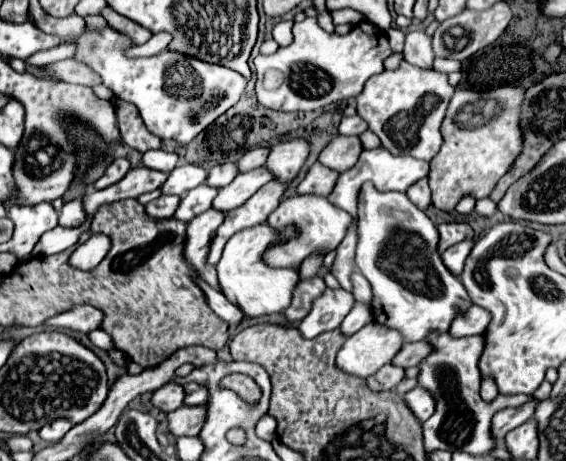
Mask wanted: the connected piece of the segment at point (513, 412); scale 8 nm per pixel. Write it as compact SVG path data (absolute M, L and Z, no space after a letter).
M533 398L533 400L525 402L525 404L519 406L519 408L505 408L505 410L501 410L501 412L497 412L497 414L493 416L493 434L495 434L497 442L501 442L507 432L511 432L513 428L517 428L517 426L521 426L523 422L527 422L529 418L533 418L537 404L539 404L539 400Z

